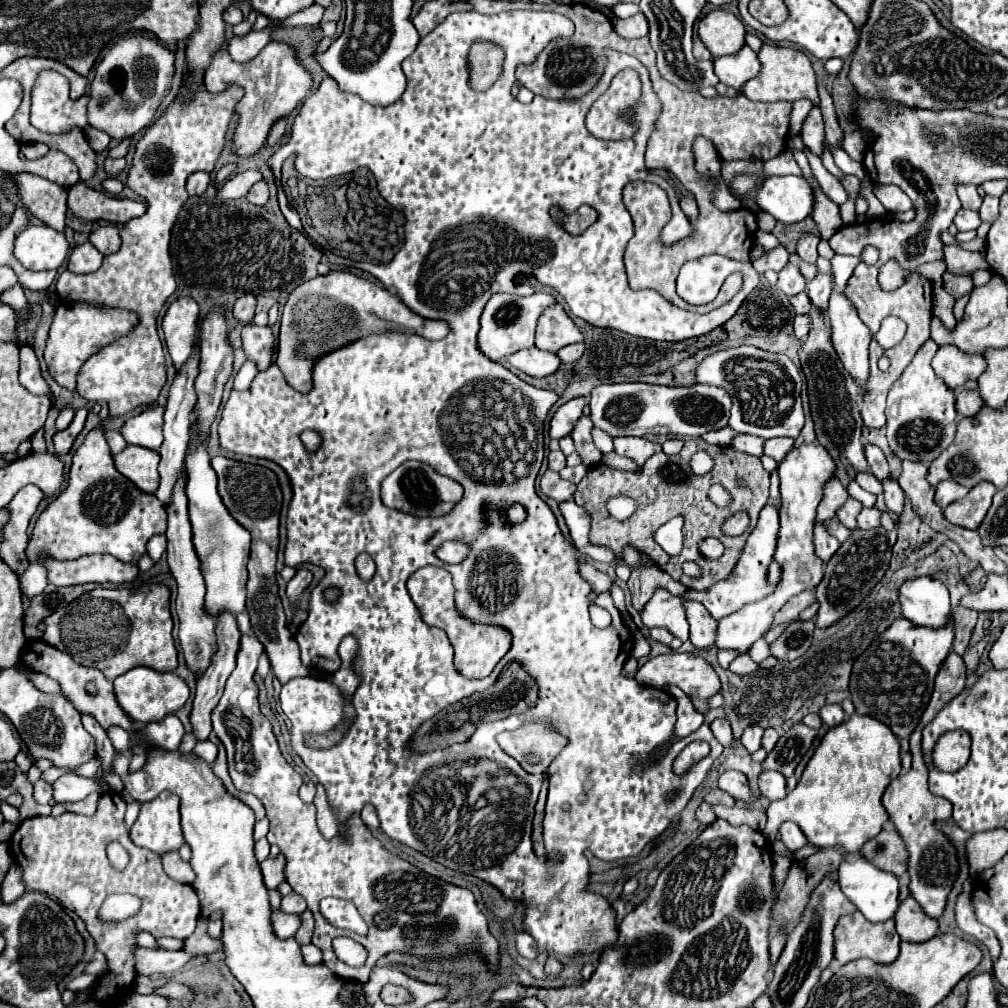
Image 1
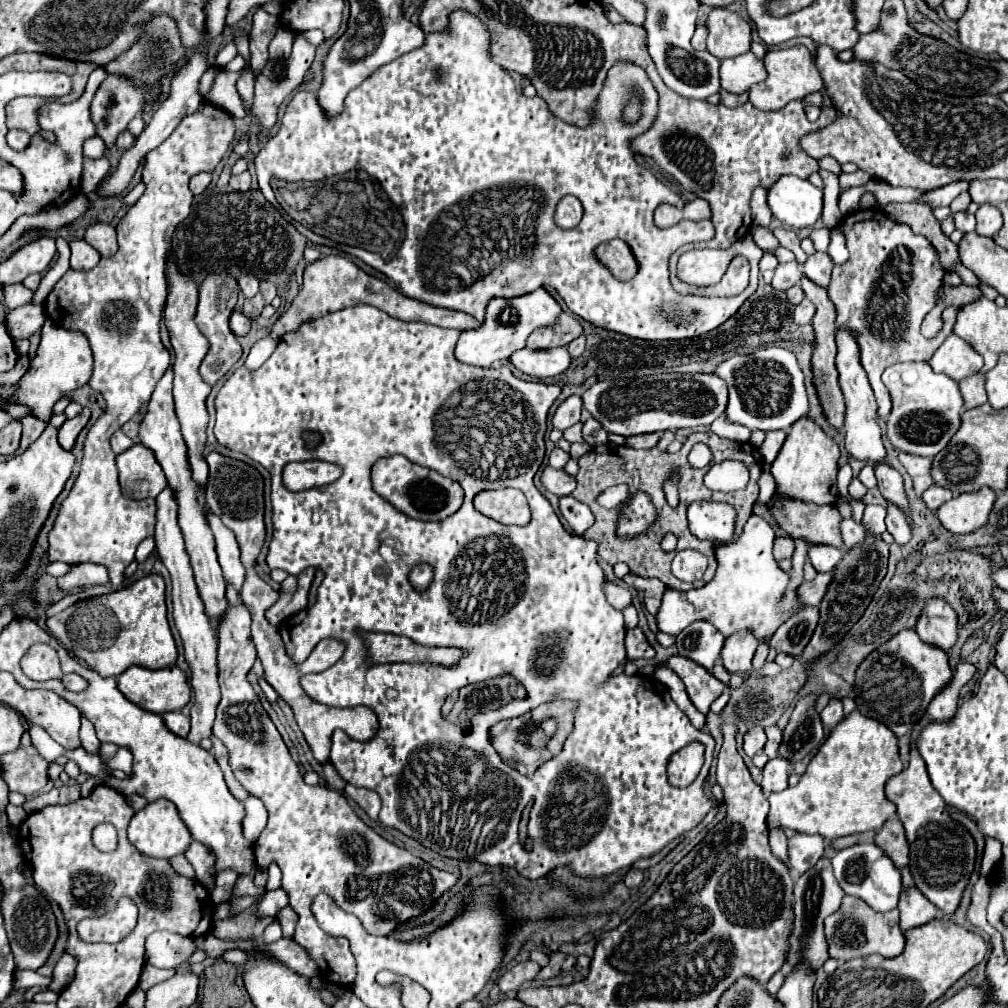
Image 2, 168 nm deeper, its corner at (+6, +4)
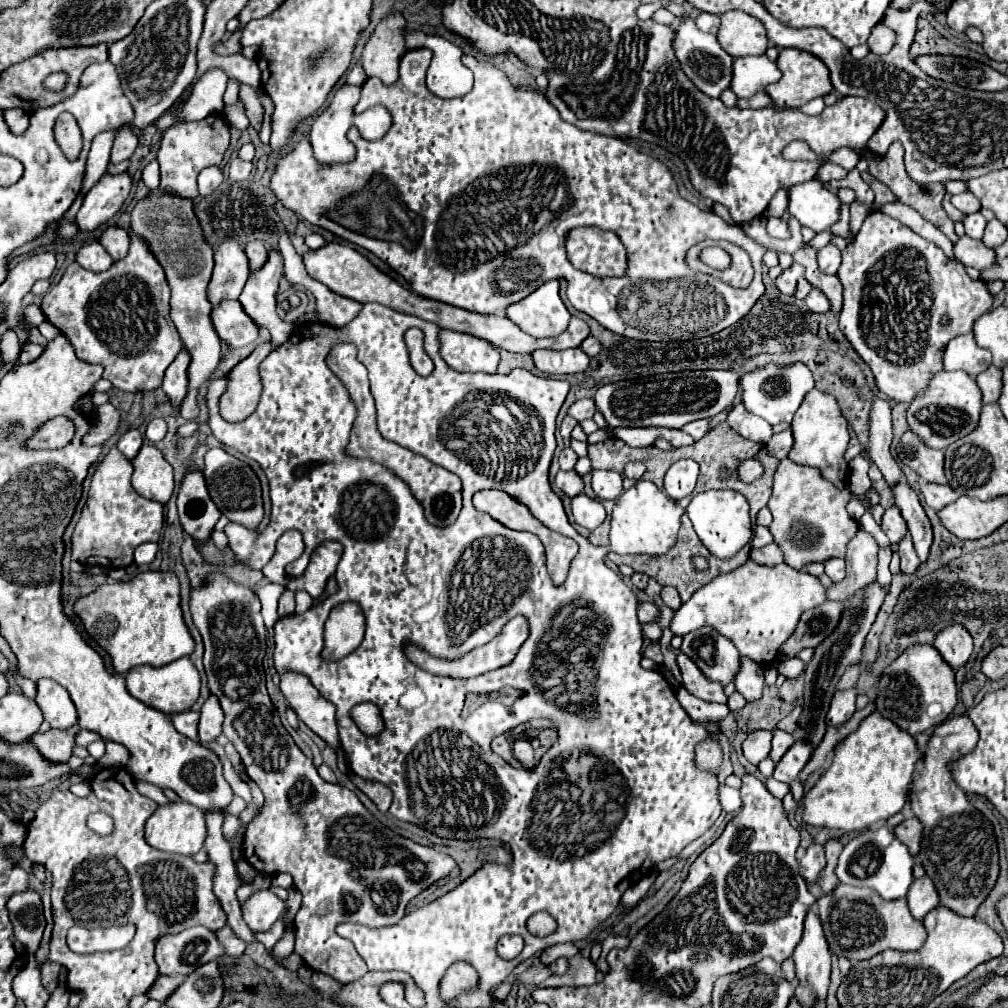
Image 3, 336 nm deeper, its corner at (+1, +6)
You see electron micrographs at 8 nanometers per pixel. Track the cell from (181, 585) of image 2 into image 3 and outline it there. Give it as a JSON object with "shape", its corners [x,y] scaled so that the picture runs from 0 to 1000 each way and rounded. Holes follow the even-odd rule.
{"shape":[[[208,690],[198,704],[198,734],[200,736],[214,734],[220,728],[220,714],[222,706],[216,698],[216,692]]]}

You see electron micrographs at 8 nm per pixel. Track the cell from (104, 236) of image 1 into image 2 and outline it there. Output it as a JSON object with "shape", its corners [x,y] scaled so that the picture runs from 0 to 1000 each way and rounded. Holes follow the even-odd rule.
{"shape":[[[90,222],[84,230],[84,240],[90,242],[100,254],[112,254],[116,250],[116,232],[112,222]]]}

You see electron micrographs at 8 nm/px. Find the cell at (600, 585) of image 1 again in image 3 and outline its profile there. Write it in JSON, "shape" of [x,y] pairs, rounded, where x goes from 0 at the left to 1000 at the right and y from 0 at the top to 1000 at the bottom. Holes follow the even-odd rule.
{"shape":[[[635,597],[633,599],[633,613],[637,619],[651,617],[655,613],[655,603],[649,597]]]}

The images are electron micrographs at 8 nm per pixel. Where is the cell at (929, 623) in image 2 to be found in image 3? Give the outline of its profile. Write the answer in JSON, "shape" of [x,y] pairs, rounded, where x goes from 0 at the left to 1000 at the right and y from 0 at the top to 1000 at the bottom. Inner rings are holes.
{"shape":[[[946,619],[946,621],[940,621],[937,623],[931,631],[929,631],[929,637],[927,637],[929,645],[935,649],[935,653],[946,663],[954,663],[964,647],[966,647],[966,637],[964,637],[964,631],[960,629],[958,623],[954,623],[952,619]]]}

